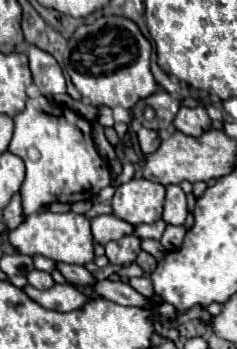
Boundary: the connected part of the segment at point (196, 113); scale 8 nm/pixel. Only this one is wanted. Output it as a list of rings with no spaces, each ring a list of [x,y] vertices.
[[[180,107],[176,117],[174,117],[174,127],[178,131],[182,131],[184,135],[190,137],[200,137],[204,131],[210,129],[210,117],[206,113],[206,109],[200,107]]]

